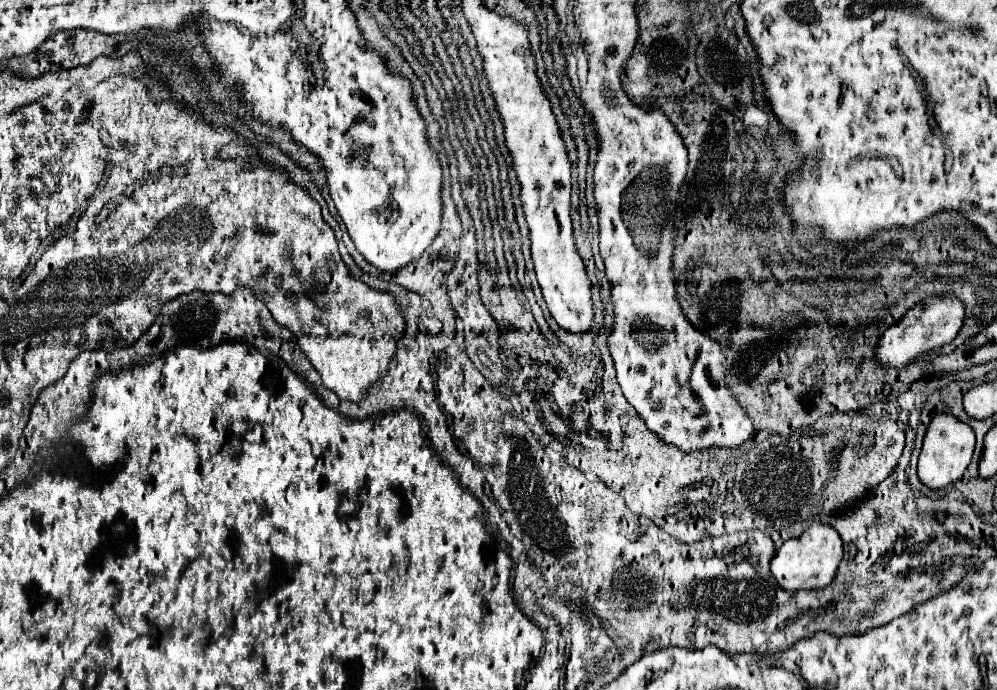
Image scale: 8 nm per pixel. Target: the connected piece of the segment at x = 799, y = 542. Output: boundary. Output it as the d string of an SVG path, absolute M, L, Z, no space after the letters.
M815 520L801 536L787 540L771 560L771 574L783 590L815 590L831 584L837 566L843 558L843 544L831 524Z

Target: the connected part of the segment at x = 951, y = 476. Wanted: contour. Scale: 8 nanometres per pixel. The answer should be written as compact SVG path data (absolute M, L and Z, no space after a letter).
M951 414L933 416L919 454L919 468L917 468L919 480L931 490L939 490L949 484L955 484L957 480L961 480L963 472L967 470L973 458L973 450L975 450L975 432L971 432L969 424L957 420Z

